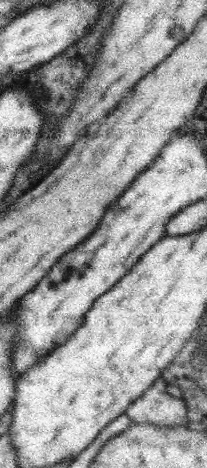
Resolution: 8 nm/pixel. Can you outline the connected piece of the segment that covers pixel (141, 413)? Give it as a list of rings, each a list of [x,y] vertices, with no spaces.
[[[159,377],[150,387],[135,401],[133,401],[124,412],[131,418],[133,423],[156,424],[157,426],[186,426],[188,423],[186,402],[183,399],[173,397],[166,391],[168,384],[165,379]]]

